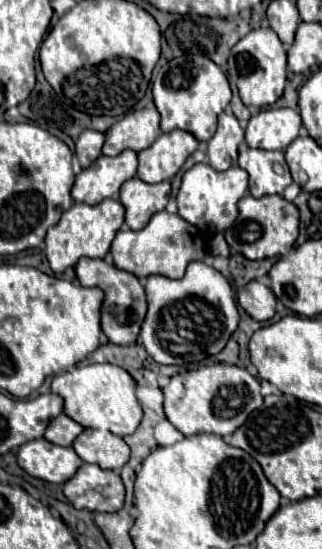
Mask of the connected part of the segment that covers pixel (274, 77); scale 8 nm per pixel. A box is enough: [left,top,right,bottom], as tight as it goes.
[227,28,287,108]

